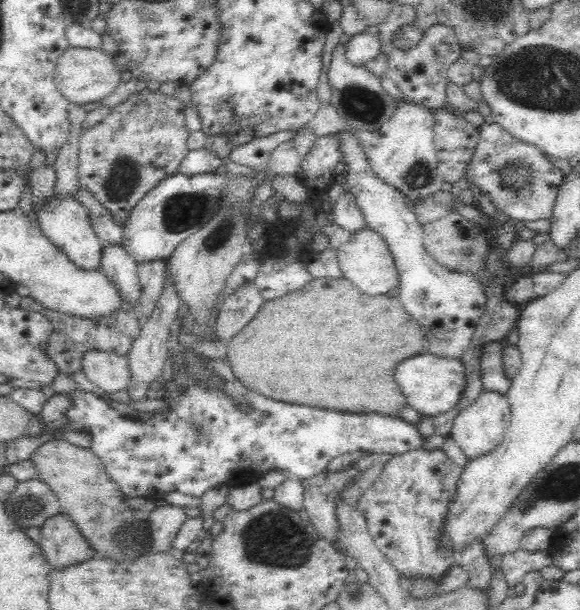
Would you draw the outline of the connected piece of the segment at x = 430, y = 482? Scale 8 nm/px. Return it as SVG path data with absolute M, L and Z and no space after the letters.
M417 448L404 457L393 457L385 463L379 476L359 499L358 509L363 512L367 529L373 536L376 546L383 552L388 562L395 567L402 578L431 577L441 579L453 565L458 564L458 556L451 546L441 544L441 527L449 513L450 504L457 491L457 481L463 468L453 462L441 448L425 450Z

